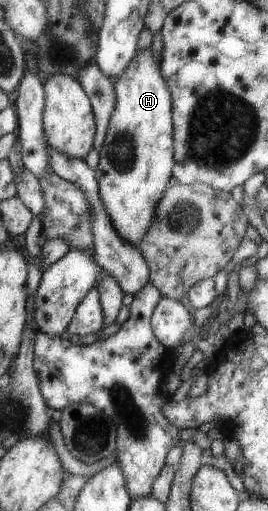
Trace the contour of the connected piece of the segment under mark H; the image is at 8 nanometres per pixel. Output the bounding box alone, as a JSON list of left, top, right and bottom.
[96,49,173,245]

